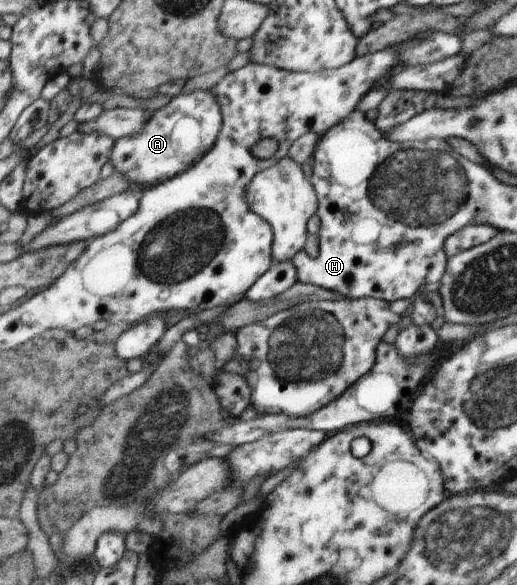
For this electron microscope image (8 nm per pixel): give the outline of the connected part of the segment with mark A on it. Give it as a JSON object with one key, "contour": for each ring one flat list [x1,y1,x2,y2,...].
{"contour":[[194,90,176,96,174,94,165,107,152,112,152,116,138,134,116,140,111,162,114,170,128,176,130,183,158,187,205,155,217,141,220,131,221,105,218,104,214,92]]}

